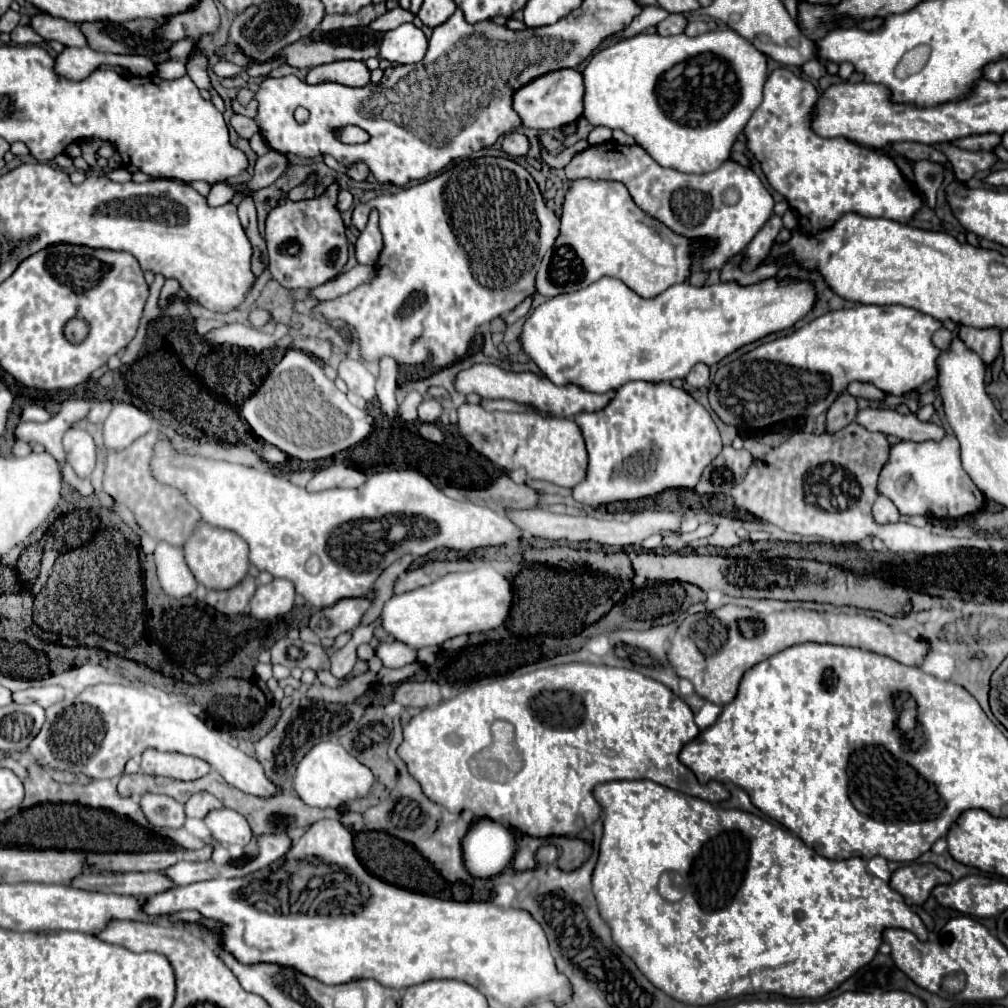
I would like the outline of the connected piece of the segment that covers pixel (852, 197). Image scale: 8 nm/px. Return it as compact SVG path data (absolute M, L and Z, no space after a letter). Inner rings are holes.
M777 68L769 74L763 90L763 102L753 112L751 120L745 126L745 136L749 140L749 150L757 156L763 166L763 172L769 178L769 184L787 198L789 206L799 216L799 226L805 234L815 234L821 228L831 226L839 216L847 212L855 212L861 216L887 218L901 224L907 224L913 214L923 206L923 198L919 192L903 178L895 162L887 156L875 154L867 146L859 146L845 138L821 138L811 128L811 116L817 102L817 90L811 82L795 76L791 70Z

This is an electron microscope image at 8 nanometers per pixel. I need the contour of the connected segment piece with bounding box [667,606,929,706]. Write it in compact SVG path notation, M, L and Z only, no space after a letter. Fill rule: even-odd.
M725 606L725 612L721 608L717 612L699 612L687 616L679 624L679 634L675 636L673 648L667 652L667 660L675 668L675 674L679 678L691 680L697 696L717 706L725 706L737 694L737 684L751 666L789 646L803 642L863 648L875 654L889 656L907 666L919 666L929 650L923 640L913 640L909 634L903 632L893 634L887 624L861 614L829 614L801 608L773 614L755 614L753 610L743 610L739 606L733 606L731 612L731 606ZM741 622L745 622L745 628L741 628Z

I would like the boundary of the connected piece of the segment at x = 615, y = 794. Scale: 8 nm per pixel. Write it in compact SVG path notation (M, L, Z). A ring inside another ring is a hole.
M613 780L603 782L593 788L593 796L603 810L603 838L599 846L597 866L593 870L593 894L601 912L601 918L609 924L613 932L613 942L641 968L647 980L663 990L665 994L673 996L679 1002L693 1004L693 1006L707 1006L721 998L731 998L737 994L757 994L757 992L773 992L783 994L789 998L821 998L827 992L835 990L841 982L853 976L861 966L869 964L877 954L881 944L881 932L885 928L905 928L913 932L919 940L927 940L927 928L921 918L909 910L903 896L895 892L887 882L879 880L877 876L867 872L867 862L863 858L849 858L849 860L829 860L813 852L809 846L803 844L793 832L783 830L777 824L769 824L767 820L743 812L743 810L723 810L713 806L707 800L687 796L683 792L665 788L653 780ZM663 872L679 872L687 882L685 896L679 902L667 902L657 892L657 882Z

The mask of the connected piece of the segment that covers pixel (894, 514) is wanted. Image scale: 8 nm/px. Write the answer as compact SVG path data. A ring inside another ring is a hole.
M879 496L873 504L873 518L877 524L893 524L899 520L899 510L887 496Z

